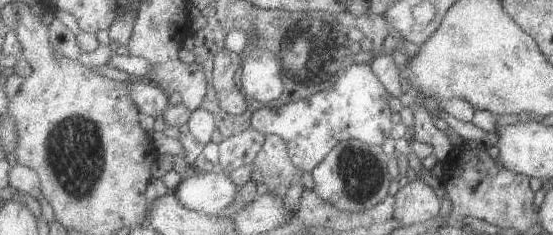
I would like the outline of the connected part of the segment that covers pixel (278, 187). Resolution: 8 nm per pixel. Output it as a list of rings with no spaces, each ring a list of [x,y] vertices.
[[[267,135],[261,152],[253,162],[255,183],[265,184],[268,192],[285,200],[291,212],[301,206],[301,196],[305,192],[303,172],[291,160],[287,142],[278,135]]]

